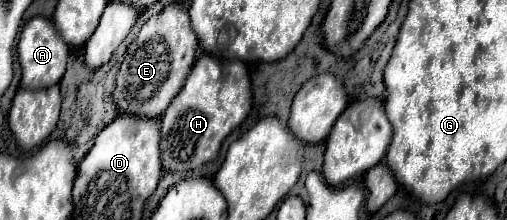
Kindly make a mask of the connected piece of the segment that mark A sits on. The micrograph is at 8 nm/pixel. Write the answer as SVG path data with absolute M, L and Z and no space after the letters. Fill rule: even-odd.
M36 16L24 24L16 52L18 52L20 66L22 66L20 86L28 88L28 90L36 90L36 88L48 88L48 86L60 82L60 78L64 76L64 70L66 70L70 50L68 50L68 44L64 44L64 40L60 40L60 34L56 34L52 20Z

